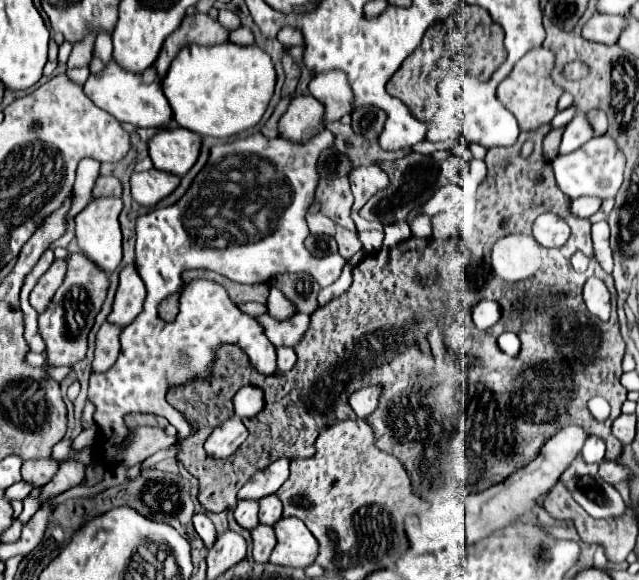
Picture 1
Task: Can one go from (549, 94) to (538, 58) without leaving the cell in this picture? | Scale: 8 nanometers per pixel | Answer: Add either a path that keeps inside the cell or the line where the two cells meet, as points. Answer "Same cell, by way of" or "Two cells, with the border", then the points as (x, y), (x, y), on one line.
Same cell, by way of (540, 69)

